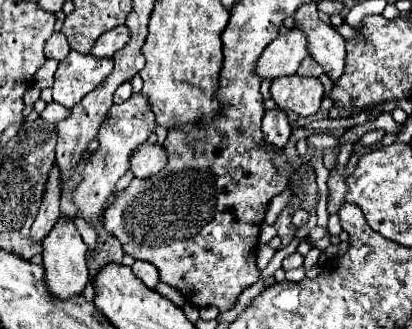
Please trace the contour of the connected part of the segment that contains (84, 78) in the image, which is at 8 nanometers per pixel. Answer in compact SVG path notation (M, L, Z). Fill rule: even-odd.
M69 51L69 55L59 61L53 83L53 101L71 109L89 91L93 91L109 73L113 71L113 59L99 59L95 55L83 55Z

